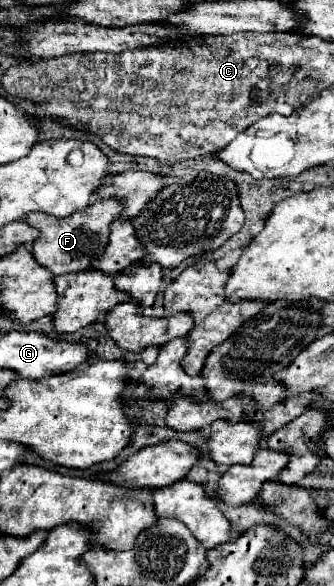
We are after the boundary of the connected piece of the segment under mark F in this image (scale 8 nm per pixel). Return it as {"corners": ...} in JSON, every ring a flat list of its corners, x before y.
{"corners":[[97,200,83,212,77,212,67,220,55,220,55,216,43,216,43,212,31,212,23,218,29,226,39,230,31,254,53,276,87,270,89,264,103,254,109,240,109,224,115,218,119,218,119,214,121,214,119,200]]}

